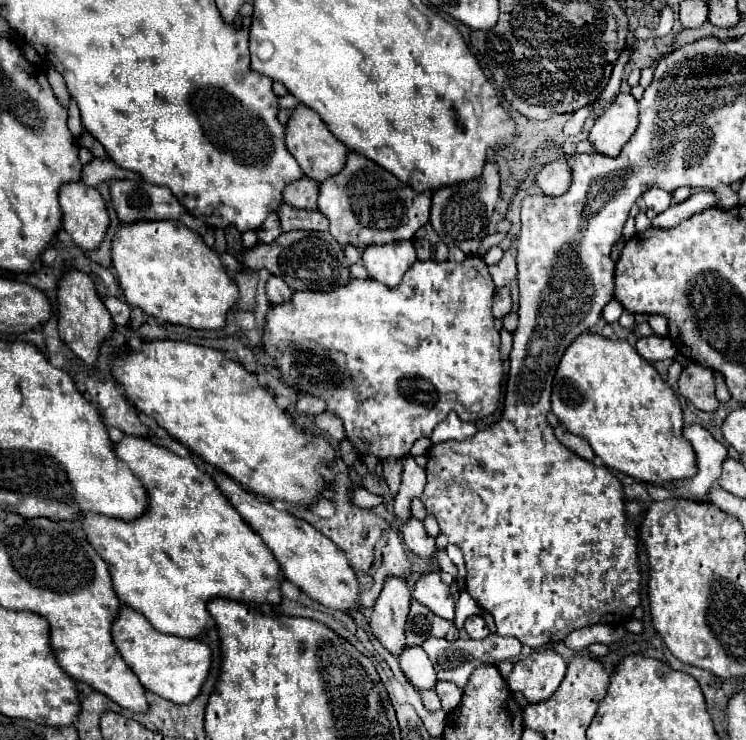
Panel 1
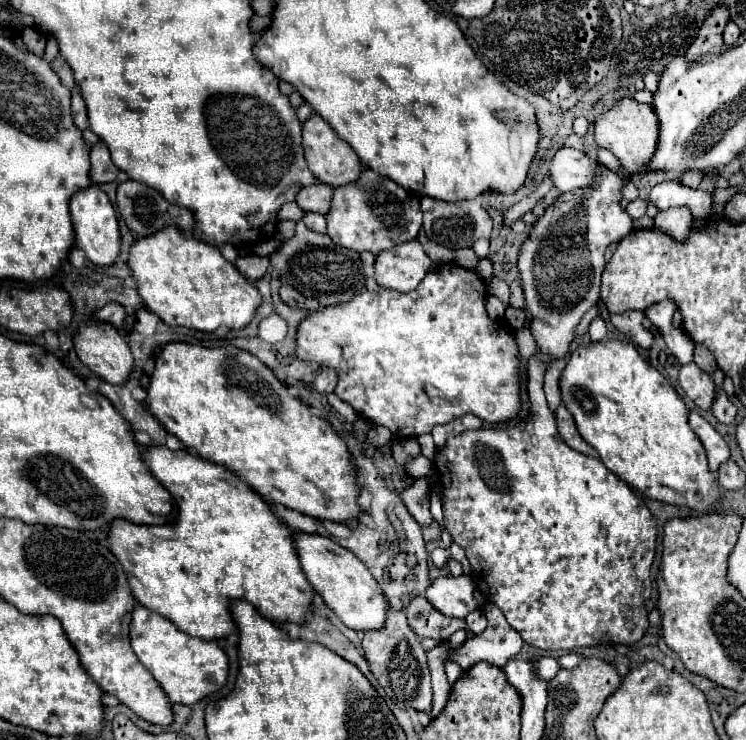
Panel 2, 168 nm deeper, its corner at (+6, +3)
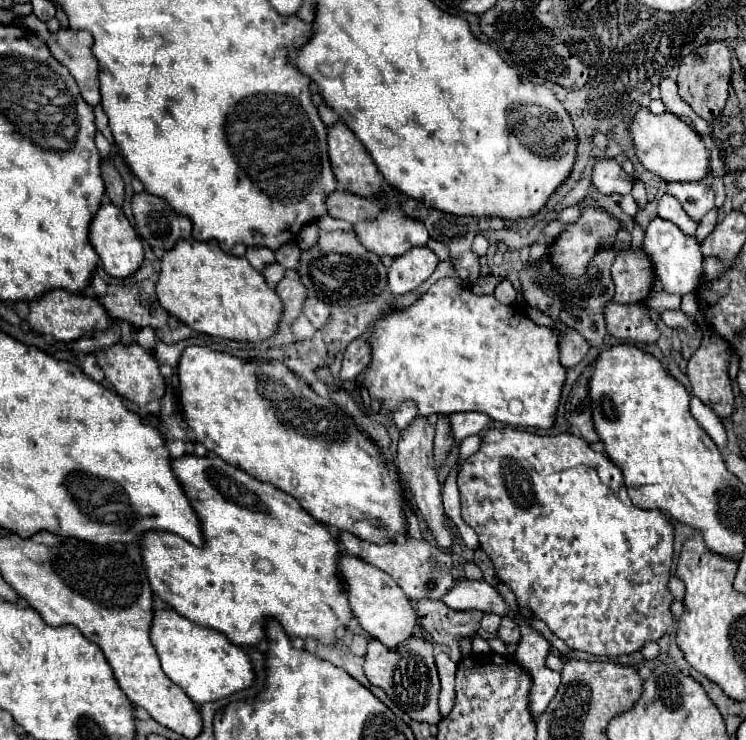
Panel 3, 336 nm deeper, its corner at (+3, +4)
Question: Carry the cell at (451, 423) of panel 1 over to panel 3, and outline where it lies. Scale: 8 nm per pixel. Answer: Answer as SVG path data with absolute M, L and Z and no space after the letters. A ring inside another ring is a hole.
M453 413L451 425L453 425L453 435L455 441L463 441L467 435L477 435L489 425L489 417L485 413Z

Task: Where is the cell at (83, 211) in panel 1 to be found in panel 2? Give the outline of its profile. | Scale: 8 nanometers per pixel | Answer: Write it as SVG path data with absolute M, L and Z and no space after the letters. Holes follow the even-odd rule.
M90 184L88 188L82 188L72 194L70 214L72 214L74 234L76 234L76 246L86 252L86 258L90 262L94 262L98 266L110 266L118 256L120 230L118 230L114 206L110 204L108 196L96 184Z

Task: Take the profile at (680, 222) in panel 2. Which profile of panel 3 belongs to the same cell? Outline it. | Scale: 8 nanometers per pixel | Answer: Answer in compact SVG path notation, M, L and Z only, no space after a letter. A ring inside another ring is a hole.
M655 217L649 223L649 237L647 237L647 231L645 231L643 247L645 247L643 251L651 257L655 275L663 281L667 293L685 295L685 293L697 289L699 279L703 275L703 257L701 257L697 241L693 237L687 239L675 223L667 221L667 219L661 219L661 217Z

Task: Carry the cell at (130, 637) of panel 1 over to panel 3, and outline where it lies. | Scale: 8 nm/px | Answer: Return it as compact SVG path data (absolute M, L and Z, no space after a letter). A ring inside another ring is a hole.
M173 609L155 611L151 641L159 653L161 667L173 683L177 683L193 703L203 705L249 689L255 683L255 673L249 655L233 645L221 631L199 627Z

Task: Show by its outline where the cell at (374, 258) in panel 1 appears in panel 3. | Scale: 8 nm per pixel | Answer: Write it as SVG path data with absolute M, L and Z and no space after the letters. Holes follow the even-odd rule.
M413 247L403 257L397 257L389 267L389 289L393 295L415 291L431 277L439 259L429 247Z

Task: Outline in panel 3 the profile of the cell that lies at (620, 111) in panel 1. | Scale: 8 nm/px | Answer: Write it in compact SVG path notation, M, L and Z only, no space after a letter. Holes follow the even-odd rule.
M639 109L633 123L631 123L629 135L633 139L639 161L649 171L663 177L667 183L673 183L673 181L679 181L679 183L683 183L683 181L701 181L711 171L711 163L709 163L711 153L709 153L709 149L705 147L705 143L697 135L697 131L673 113L653 115L647 109Z

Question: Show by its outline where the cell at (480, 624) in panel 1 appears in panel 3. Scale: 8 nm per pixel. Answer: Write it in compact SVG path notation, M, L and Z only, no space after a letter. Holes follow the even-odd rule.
M487 613L487 615L483 617L483 621L481 621L481 627L483 627L487 633L491 633L491 635L497 633L499 625L501 625L501 617L499 617L499 615L491 615L491 613Z

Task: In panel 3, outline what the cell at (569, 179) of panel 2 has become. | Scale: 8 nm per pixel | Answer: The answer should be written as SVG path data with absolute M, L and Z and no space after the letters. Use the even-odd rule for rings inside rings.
M599 159L593 169L593 185L605 195L627 195L633 187L633 179L621 169L615 159Z

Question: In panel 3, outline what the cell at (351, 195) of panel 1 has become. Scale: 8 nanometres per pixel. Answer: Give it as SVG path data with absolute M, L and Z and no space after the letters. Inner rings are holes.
M397 199L375 221L363 221L355 225L357 237L363 245L377 255L401 257L411 247L423 247L429 241L429 233L421 221L407 219L397 205Z

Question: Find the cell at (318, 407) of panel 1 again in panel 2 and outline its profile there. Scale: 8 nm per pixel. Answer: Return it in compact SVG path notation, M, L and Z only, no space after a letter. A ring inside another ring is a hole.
M320 368L314 382L312 382L312 388L318 392L318 394L324 394L328 396L336 386L336 376L332 370L326 370L326 368Z

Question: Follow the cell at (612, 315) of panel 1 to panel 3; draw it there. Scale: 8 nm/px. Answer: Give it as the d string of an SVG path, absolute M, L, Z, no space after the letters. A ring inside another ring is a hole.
M439 279L417 299L417 303L375 323L369 335L373 361L367 367L367 377L363 381L369 395L383 399L383 409L387 411L413 399L419 413L425 415L479 411L493 421L513 427L553 429L561 389L567 379L567 371L559 363L559 335L549 327L537 325L521 313L521 309L507 307L493 295L475 295L467 285L461 285L459 289L459 285L459 279Z

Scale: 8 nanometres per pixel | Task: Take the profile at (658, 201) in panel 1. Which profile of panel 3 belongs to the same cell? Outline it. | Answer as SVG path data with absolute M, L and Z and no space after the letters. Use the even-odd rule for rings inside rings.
M699 181L699 183L669 183L667 193L675 195L681 201L681 207L693 221L701 221L703 215L707 215L715 207L713 189L709 185L705 185L703 181Z

